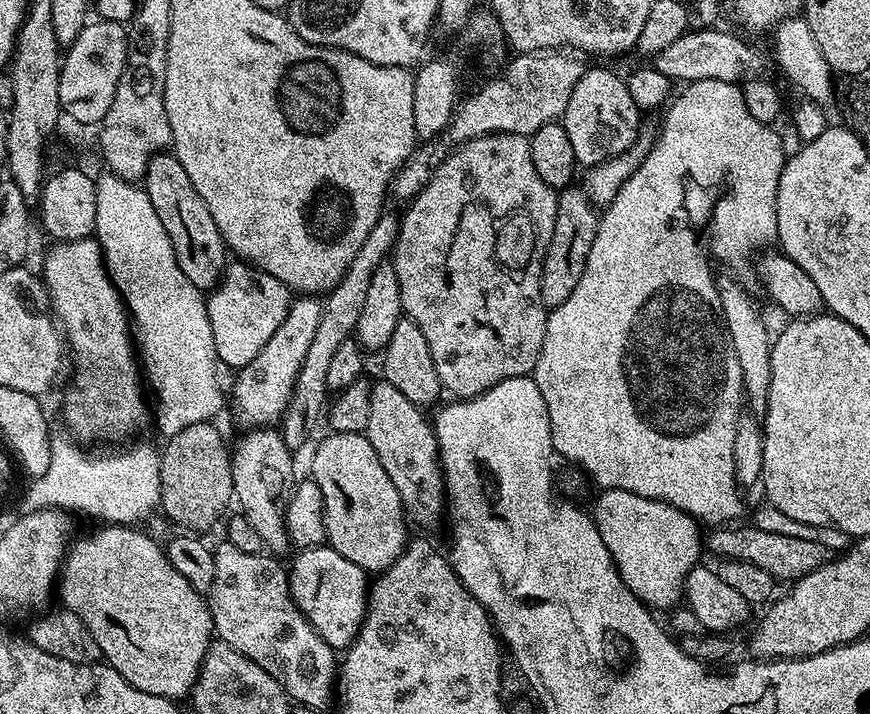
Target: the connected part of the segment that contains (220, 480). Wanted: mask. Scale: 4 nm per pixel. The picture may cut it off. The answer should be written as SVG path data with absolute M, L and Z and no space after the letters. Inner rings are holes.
M212 422L187 426L168 436L168 445L160 452L159 507L180 527L177 529L192 534L204 534L220 515L223 517L229 511L228 503L231 505L234 500L230 444L215 426Z

